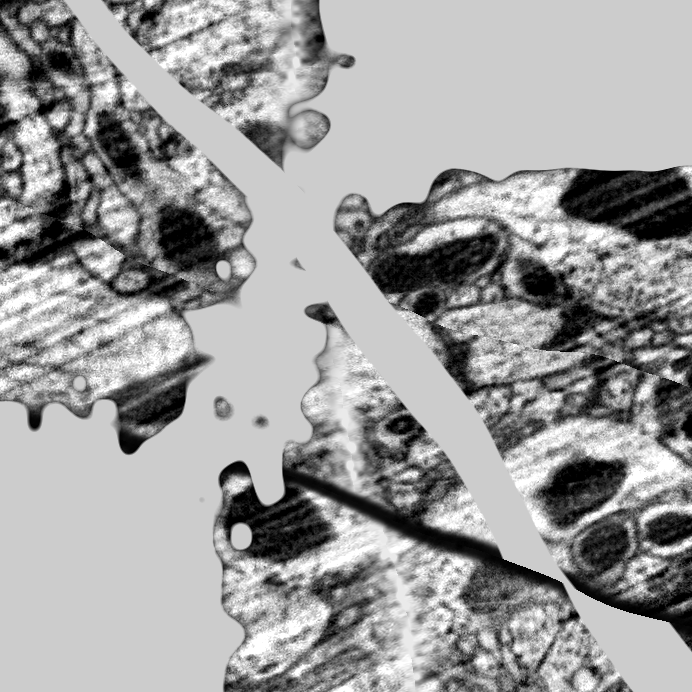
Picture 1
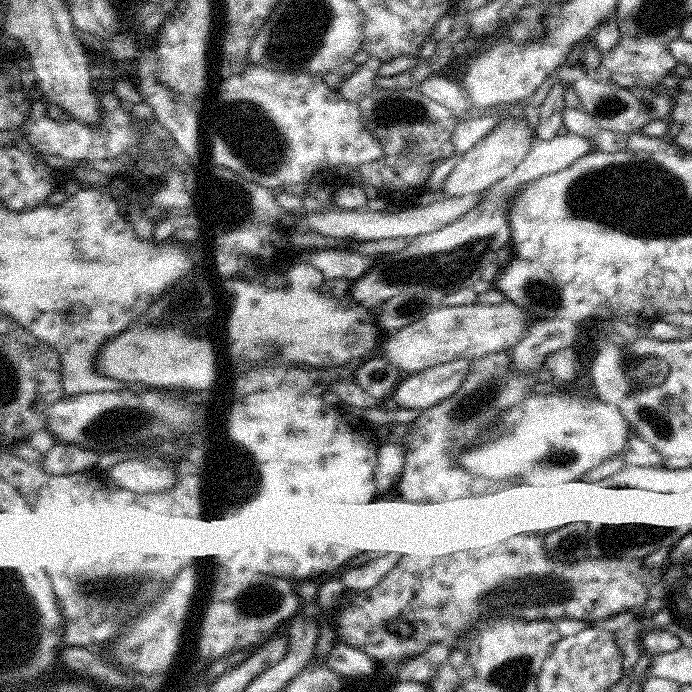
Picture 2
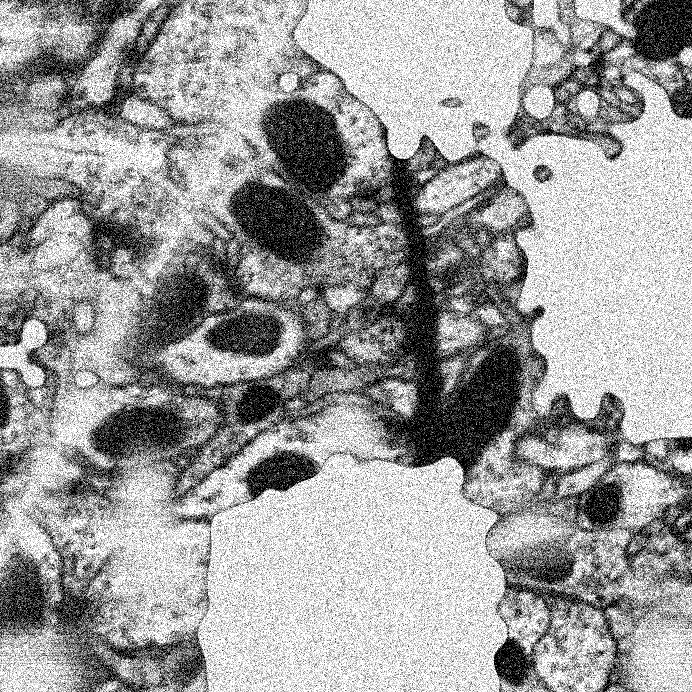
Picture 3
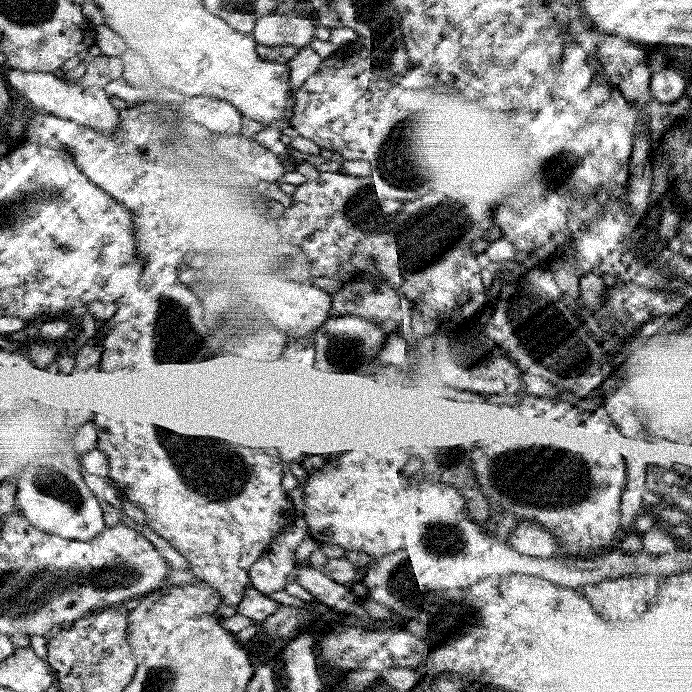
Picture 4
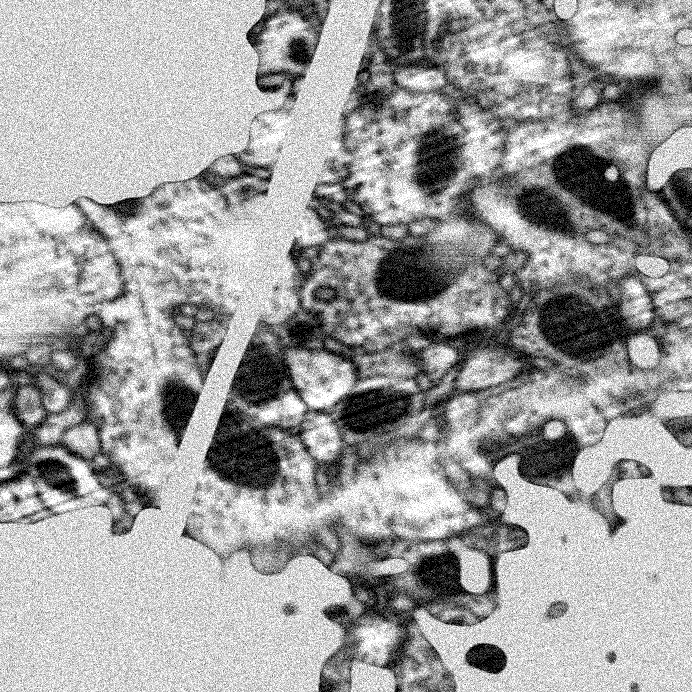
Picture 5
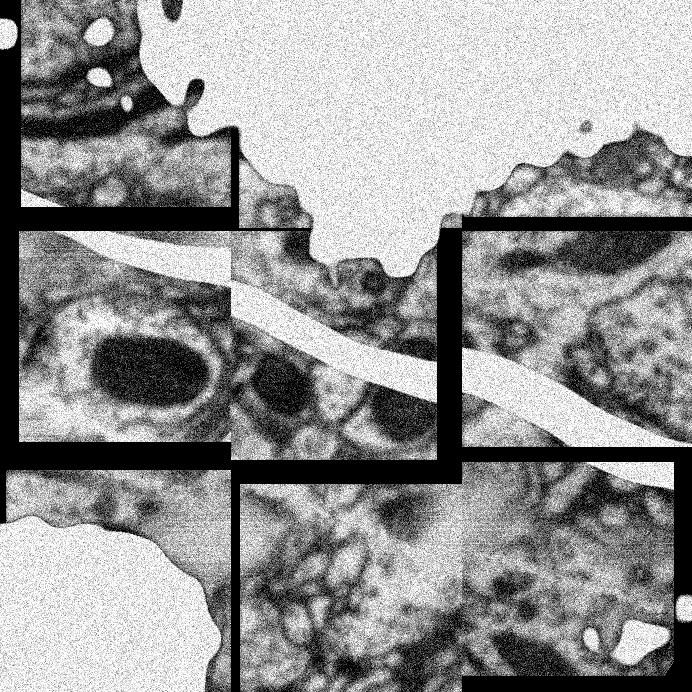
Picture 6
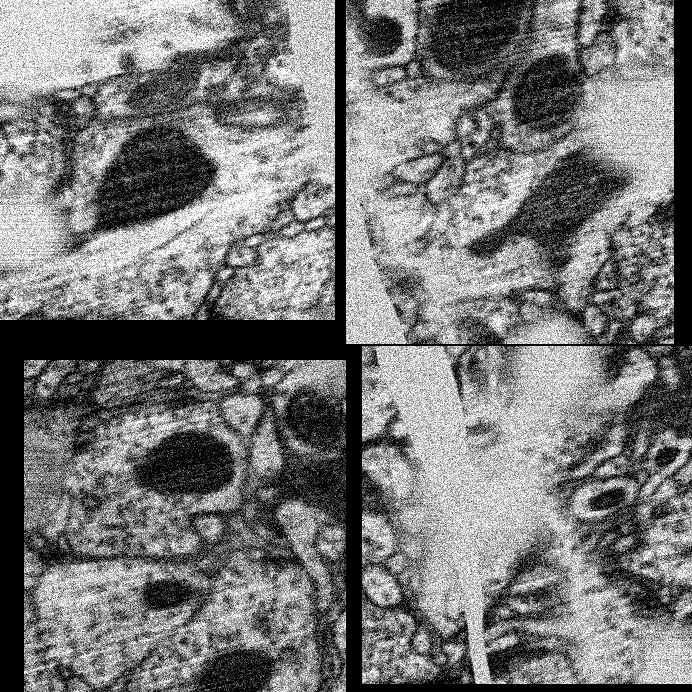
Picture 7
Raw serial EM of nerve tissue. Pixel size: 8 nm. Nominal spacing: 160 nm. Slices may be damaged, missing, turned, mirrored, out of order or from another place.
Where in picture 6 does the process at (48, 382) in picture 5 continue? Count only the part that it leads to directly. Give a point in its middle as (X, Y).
(584, 471)

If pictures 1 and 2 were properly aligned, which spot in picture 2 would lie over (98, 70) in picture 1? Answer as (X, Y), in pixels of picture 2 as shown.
(151, 45)

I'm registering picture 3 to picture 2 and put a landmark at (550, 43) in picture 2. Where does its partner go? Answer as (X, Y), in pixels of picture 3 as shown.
(552, 56)

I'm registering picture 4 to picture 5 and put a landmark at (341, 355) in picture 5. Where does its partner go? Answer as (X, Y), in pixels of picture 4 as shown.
(320, 288)

